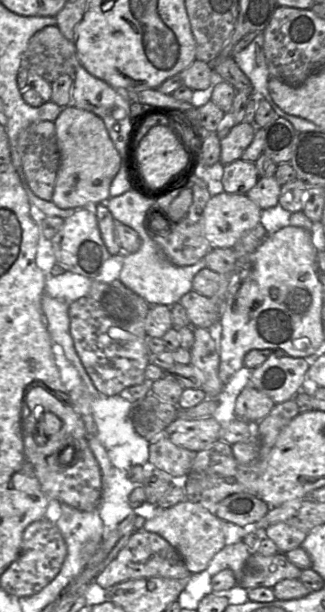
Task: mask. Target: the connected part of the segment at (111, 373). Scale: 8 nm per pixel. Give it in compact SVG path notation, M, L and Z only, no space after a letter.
M120 279L109 283L93 281L88 293L69 305L69 329L75 350L92 383L102 395L118 395L125 388L145 382L145 369L149 364L145 321L150 307Z

